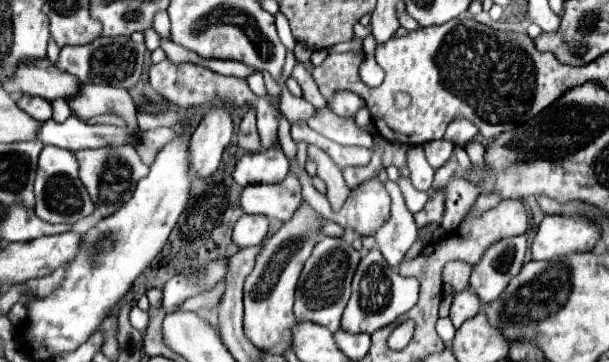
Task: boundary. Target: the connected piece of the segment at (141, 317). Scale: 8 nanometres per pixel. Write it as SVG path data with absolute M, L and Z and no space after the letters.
M133 305L133 309L131 309L131 315L129 315L129 321L131 321L131 325L137 329L137 331L145 331L145 327L147 327L147 311L141 311L137 305Z

